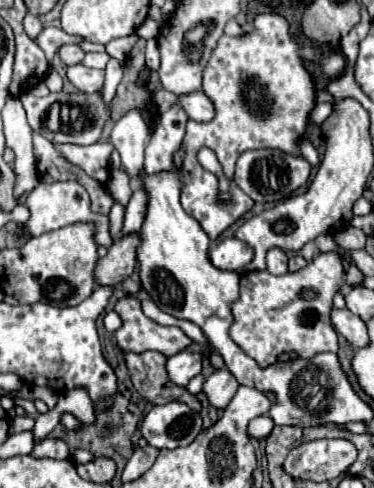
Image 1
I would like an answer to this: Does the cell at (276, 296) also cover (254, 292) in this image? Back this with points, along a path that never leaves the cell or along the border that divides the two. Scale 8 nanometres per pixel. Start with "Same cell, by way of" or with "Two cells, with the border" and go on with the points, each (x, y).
Same cell, by way of (265, 291)

